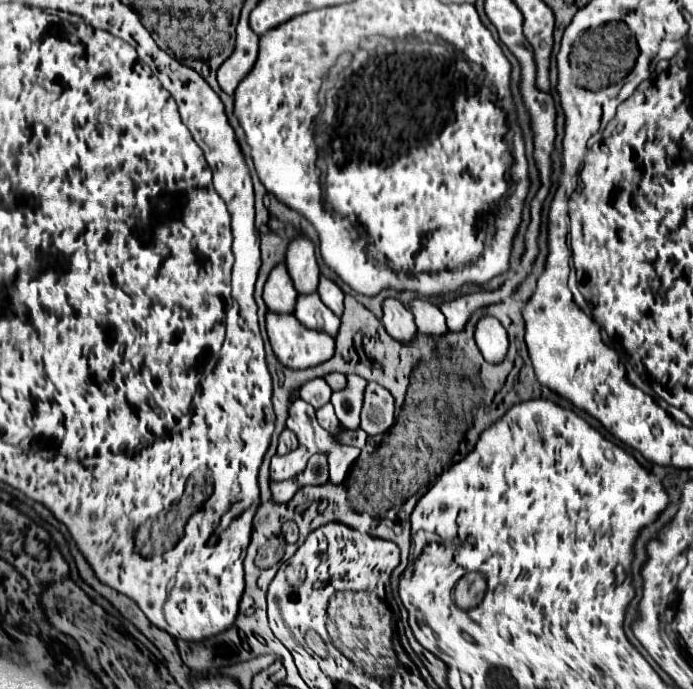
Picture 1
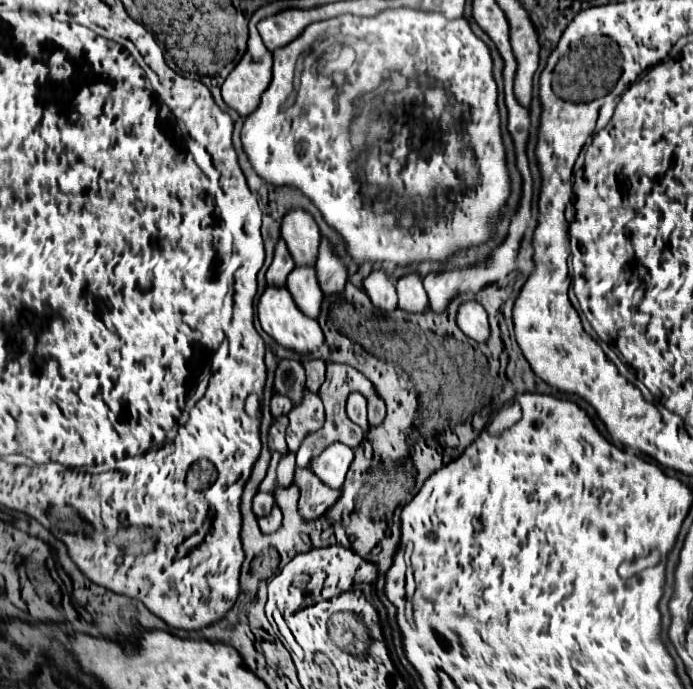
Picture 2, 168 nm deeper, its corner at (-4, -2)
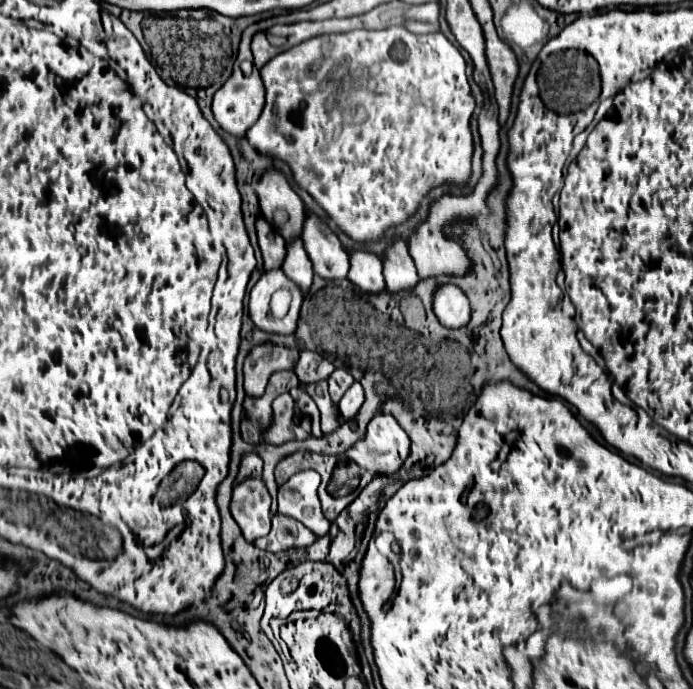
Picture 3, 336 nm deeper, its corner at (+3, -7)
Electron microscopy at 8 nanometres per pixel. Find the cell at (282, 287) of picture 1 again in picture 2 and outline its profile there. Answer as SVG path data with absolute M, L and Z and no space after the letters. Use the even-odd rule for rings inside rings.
M280 240L276 244L276 254L274 254L274 262L270 264L268 272L266 272L266 282L270 286L276 286L276 288L286 288L286 278L288 274L294 270L294 262L292 262L292 256L286 248L286 242Z

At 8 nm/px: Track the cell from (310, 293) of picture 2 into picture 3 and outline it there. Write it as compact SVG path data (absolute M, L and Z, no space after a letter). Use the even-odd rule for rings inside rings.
M299 237L291 239L287 243L287 255L281 263L281 269L307 295L307 291L313 283L313 265L311 265L311 259L307 257L307 251L303 249L303 241Z

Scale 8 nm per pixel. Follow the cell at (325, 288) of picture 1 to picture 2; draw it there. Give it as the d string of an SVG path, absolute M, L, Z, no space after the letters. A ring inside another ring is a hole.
M326 238L320 242L320 254L316 260L316 274L320 288L326 296L336 296L342 294L344 284L346 284L346 268L338 256L330 250L330 244Z

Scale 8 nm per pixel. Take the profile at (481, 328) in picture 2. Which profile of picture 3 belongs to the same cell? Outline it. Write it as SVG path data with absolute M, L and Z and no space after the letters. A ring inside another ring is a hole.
M451 283L439 285L433 295L433 313L439 323L449 329L465 327L471 319L471 307L465 293Z

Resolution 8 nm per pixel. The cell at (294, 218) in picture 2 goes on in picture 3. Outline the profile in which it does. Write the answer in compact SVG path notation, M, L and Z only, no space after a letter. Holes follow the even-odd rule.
M269 167L261 175L257 183L257 197L263 217L273 223L273 227L283 235L285 241L301 235L305 205L279 169Z

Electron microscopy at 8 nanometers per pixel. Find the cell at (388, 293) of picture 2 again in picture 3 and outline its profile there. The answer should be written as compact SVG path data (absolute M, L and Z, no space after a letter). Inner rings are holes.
M349 249L349 275L347 279L361 287L365 293L381 293L385 289L381 259L365 249Z

